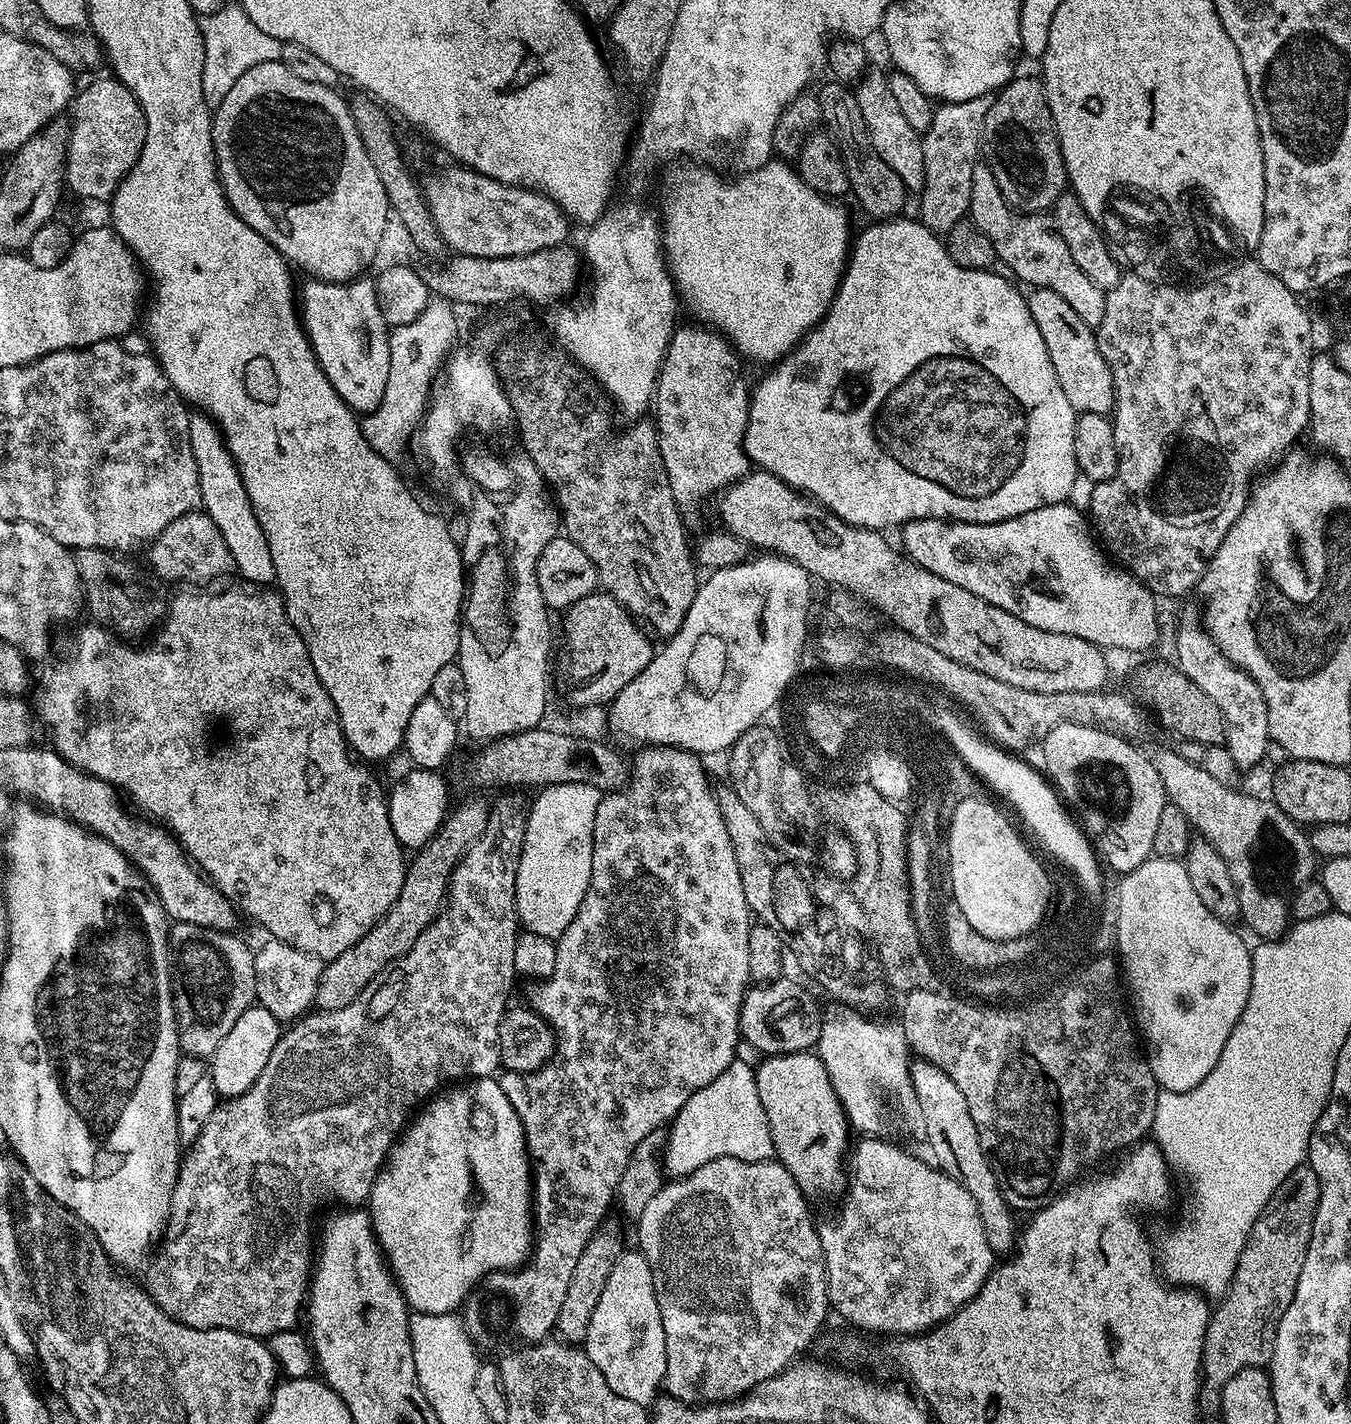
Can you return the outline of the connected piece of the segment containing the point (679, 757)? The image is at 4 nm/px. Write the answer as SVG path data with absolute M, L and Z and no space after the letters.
M644 746L639 749L640 752L636 757L630 760L630 775L628 783L625 787L617 788L615 792L603 793L598 802L598 810L594 814L594 834L592 835L592 869L590 870L590 882L586 894L580 903L578 914L574 918L574 922L570 922L570 926L566 926L566 930L555 941L556 945L556 961L554 968L551 970L549 978L545 984L536 984L528 992L527 1003L546 1021L552 1028L552 1032L556 1036L556 1053L552 1059L548 1061L544 1067L539 1068L536 1072L510 1072L505 1071L499 1077L502 1090L506 1094L506 1098L510 1098L510 1106L514 1106L514 1110L518 1114L518 1118L524 1127L524 1137L528 1143L528 1154L531 1163L534 1165L534 1247L530 1259L523 1266L506 1272L491 1272L488 1276L483 1276L479 1284L473 1288L470 1295L464 1299L462 1305L462 1319L464 1328L468 1331L469 1336L477 1345L483 1346L491 1336L517 1336L520 1342L539 1342L549 1335L555 1329L556 1319L558 1318L558 1310L562 1310L562 1301L566 1299L566 1290L570 1286L570 1278L574 1275L574 1266L578 1266L578 1258L582 1258L582 1254L586 1250L586 1246L590 1243L593 1236L596 1235L600 1224L604 1220L604 1215L608 1212L608 1207L613 1207L614 1201L617 1199L617 1188L619 1179L622 1178L622 1172L626 1170L627 1163L630 1162L630 1156L634 1152L634 1148L638 1146L642 1138L646 1134L650 1134L654 1130L665 1127L669 1122L675 1120L676 1115L682 1110L682 1106L686 1106L686 1102L690 1102L690 1098L694 1094L698 1094L698 1090L702 1090L702 1086L710 1086L710 1082L714 1082L714 1078L718 1078L718 1074L722 1074L722 1070L726 1070L732 1065L733 1060L737 1059L738 1052L736 1047L741 1047L742 1037L740 1035L740 1011L742 1010L742 1002L744 995L747 994L752 975L750 974L750 930L752 929L754 920L750 915L747 906L746 897L742 888L742 877L739 873L738 859L734 854L734 846L731 845L730 835L727 833L726 824L722 816L722 811L719 810L719 804L716 801L714 784L708 781L708 776L704 773L704 764L699 755L695 752L687 752L681 748L665 748L663 746Z

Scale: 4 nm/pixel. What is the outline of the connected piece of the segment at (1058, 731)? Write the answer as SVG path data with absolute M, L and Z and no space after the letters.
M1077 724L1054 726L1042 742L1047 779L1078 817L1099 859L1116 874L1134 870L1152 856L1158 817L1166 803L1164 783L1158 778L1152 756L1132 744L1131 739L1107 728Z

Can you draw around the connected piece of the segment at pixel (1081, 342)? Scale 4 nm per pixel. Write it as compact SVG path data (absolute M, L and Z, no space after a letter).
M1032 288L1026 296L1026 307L1030 310L1030 318L1034 318L1034 326L1042 334L1042 342L1046 342L1046 354L1050 354L1050 362L1054 362L1054 374L1058 374L1058 386L1066 393L1070 406L1074 406L1077 414L1102 414L1108 416L1114 398L1114 382L1110 374L1110 366L1096 345L1096 333L1086 326L1082 318L1078 318L1075 310L1054 290Z

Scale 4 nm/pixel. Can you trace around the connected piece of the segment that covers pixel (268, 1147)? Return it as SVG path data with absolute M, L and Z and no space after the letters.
M504 796L497 804L491 805L488 813L488 821L486 822L486 830L482 830L482 834L470 845L466 850L466 854L456 863L456 868L452 871L452 877L448 883L448 894L446 897L446 907L437 916L436 921L430 925L428 929L418 938L418 942L414 942L412 949L405 954L405 956L398 957L397 960L393 960L390 966L383 968L375 978L370 982L370 986L366 986L366 990L362 990L362 994L358 994L358 998L354 998L354 1002L350 1002L350 1006L342 1006L342 1010L330 1010L329 1012L322 1012L319 1010L312 1010L307 1013L303 1018L295 1021L291 1025L292 1028L281 1035L279 1042L274 1046L274 1050L270 1054L270 1058L266 1062L266 1066L262 1070L262 1074L258 1074L258 1078L251 1086L244 1091L240 1096L233 1096L225 1099L223 1102L217 1103L216 1108L210 1114L208 1121L202 1126L202 1130L198 1134L198 1138L187 1149L186 1155L183 1157L180 1173L176 1179L176 1185L172 1191L172 1213L168 1215L167 1229L158 1245L158 1251L151 1257L150 1263L147 1265L146 1273L148 1272L148 1286L146 1285L146 1292L151 1296L152 1301L156 1303L158 1307L162 1309L168 1316L173 1316L178 1322L182 1322L186 1326L191 1328L229 1328L235 1332L247 1332L249 1334L264 1334L265 1332L269 1337L279 1332L290 1332L297 1327L296 1324L301 1323L302 1313L306 1308L306 1297L308 1295L308 1286L310 1283L310 1269L314 1264L314 1232L308 1229L308 1215L312 1212L312 1207L315 1206L319 1200L337 1200L337 1205L340 1206L360 1206L367 1201L368 1197L372 1195L372 1187L376 1181L376 1176L380 1172L380 1169L384 1166L384 1161L388 1158L388 1153L392 1151L392 1145L396 1143L402 1129L409 1123L410 1112L408 1116L408 1108L416 1110L421 1107L439 1089L441 1086L447 1085L449 1082L459 1081L461 1078L475 1078L478 1076L492 1076L495 1073L495 1068L501 1067L500 1062L500 1047L498 1046L498 1030L500 1029L500 1023L504 1017L504 1013L508 1011L510 1007L510 1001L508 1001L508 995L512 992L512 983L516 980L518 975L518 969L515 966L515 954L514 946L516 945L516 938L518 935L518 917L516 914L516 875L518 874L518 862L520 861L520 855L524 849L524 835L526 834L526 826L528 825L528 818L526 815L526 804L523 804L516 796Z

